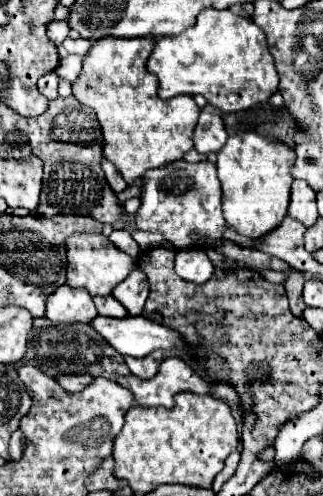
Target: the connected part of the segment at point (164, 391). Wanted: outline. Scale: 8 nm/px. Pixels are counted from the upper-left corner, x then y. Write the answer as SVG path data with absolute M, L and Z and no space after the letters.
M168 357L168 359L164 359L162 361L162 365L160 365L160 371L152 377L152 379L148 379L148 381L142 381L142 379L136 379L134 375L128 375L128 377L120 377L120 381L118 381L122 387L128 387L130 391L132 391L132 395L134 395L134 401L136 401L136 405L144 405L144 407L148 407L148 405L162 405L162 407L172 407L174 405L174 395L176 393L182 393L182 391L192 391L192 393L198 393L198 395L216 395L218 399L222 399L222 401L226 401L226 403L234 403L238 409L240 409L240 413L244 413L244 415L252 415L252 411L250 409L244 409L242 407L242 403L240 403L240 395L236 393L236 389L232 387L232 385L226 385L226 383L216 383L216 385L210 385L210 383L206 383L200 375L196 375L196 371L188 365L188 363L184 363L182 359L178 359L178 357Z

